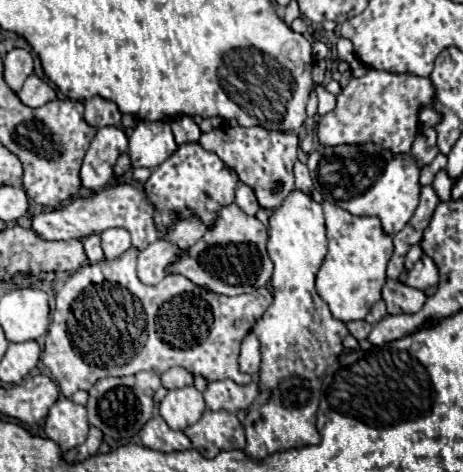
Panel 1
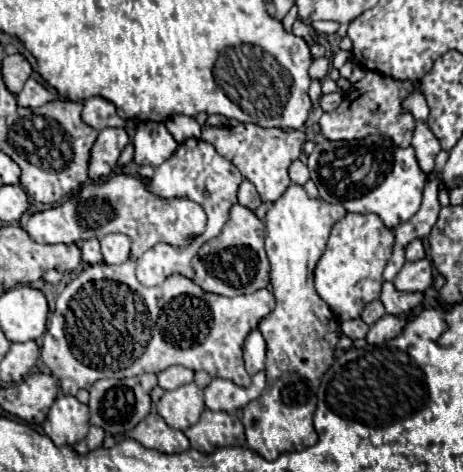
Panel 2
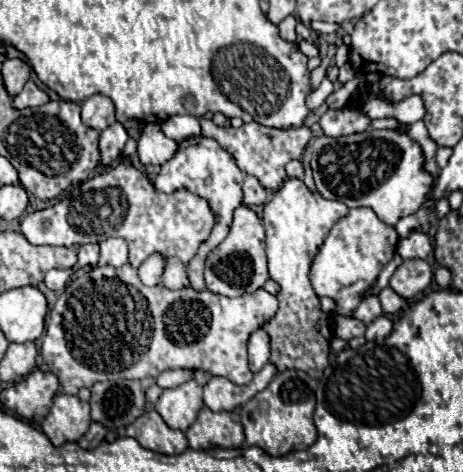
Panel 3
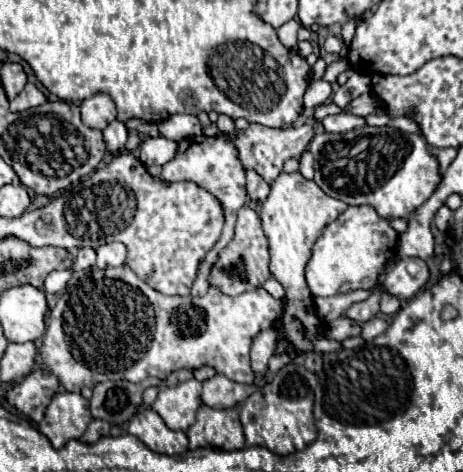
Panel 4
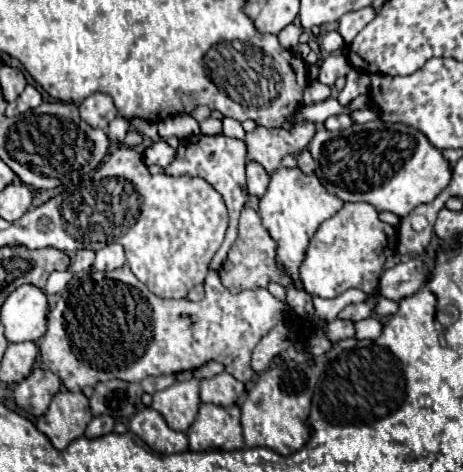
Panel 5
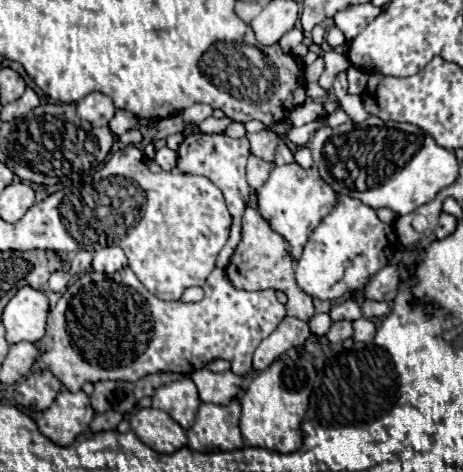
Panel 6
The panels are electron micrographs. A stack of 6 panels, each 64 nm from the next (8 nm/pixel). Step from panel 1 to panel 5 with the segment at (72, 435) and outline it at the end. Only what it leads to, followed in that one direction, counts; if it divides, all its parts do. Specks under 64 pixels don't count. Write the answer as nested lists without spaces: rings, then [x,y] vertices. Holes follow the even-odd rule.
[[[58,392],[44,416],[36,420],[42,434],[48,436],[56,450],[64,450],[72,440],[80,438],[92,420],[88,398],[82,392]]]

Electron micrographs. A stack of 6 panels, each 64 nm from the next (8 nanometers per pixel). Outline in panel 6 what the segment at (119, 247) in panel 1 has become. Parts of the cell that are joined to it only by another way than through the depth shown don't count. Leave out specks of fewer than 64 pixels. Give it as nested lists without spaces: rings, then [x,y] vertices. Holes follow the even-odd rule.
[[[108,246],[108,248],[102,248],[94,254],[94,262],[92,262],[92,268],[96,272],[104,272],[104,274],[114,274],[116,270],[124,268],[128,264],[128,258],[124,254],[122,248],[118,246]]]

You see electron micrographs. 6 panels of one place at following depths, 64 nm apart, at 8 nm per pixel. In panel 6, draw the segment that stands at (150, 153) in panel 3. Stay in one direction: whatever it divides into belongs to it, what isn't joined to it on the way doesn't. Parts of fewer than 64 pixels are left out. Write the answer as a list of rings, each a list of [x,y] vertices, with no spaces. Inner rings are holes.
[[[168,146],[158,148],[154,154],[154,162],[158,162],[162,166],[162,170],[172,170],[176,166],[176,158],[178,158],[178,154],[174,150],[170,150]]]

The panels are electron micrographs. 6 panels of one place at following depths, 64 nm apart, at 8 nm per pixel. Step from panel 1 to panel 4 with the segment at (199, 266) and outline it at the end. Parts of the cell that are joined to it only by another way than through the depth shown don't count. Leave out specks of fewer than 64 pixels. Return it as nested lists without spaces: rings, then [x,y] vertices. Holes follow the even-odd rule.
[[[244,206],[238,212],[238,220],[236,220],[236,228],[234,228],[234,238],[230,240],[230,244],[220,252],[216,264],[210,270],[208,282],[210,286],[220,288],[220,292],[224,292],[226,296],[238,296],[242,292],[250,292],[260,288],[268,278],[272,278],[270,270],[268,270],[268,240],[264,236],[262,224],[258,214]]]

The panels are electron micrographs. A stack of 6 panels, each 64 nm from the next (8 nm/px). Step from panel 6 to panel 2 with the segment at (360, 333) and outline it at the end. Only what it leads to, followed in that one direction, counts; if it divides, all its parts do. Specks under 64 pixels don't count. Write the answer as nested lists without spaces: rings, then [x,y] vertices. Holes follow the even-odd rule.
[[[386,314],[376,324],[370,326],[366,342],[368,344],[382,344],[386,340],[392,340],[392,338],[396,338],[402,332],[402,328],[404,328],[406,322],[408,322],[406,318],[398,318],[398,316]]]

